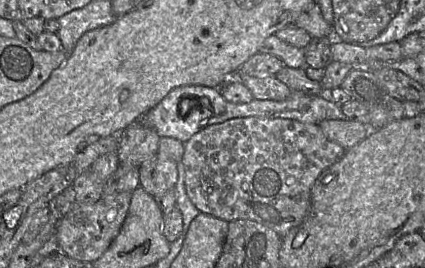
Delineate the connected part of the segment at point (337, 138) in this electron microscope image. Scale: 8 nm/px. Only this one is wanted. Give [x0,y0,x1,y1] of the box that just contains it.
[318,120,370,150]

